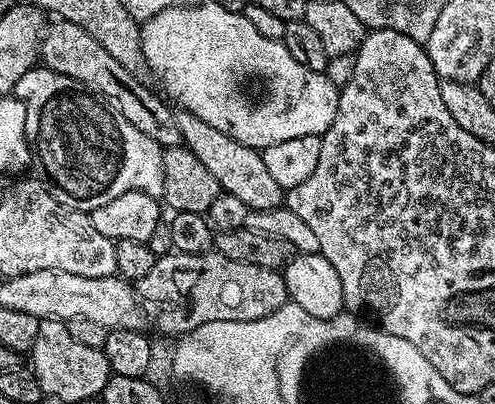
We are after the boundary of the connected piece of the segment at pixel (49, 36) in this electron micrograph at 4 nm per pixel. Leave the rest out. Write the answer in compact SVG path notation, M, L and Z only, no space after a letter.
M60 19L54 20L54 22L54 25L52 22L46 28L41 38L39 57L44 68L55 71L59 75L67 75L86 85L98 97L105 98L112 109L119 111L119 115L123 115L123 119L127 119L127 123L139 127L139 131L143 131L143 135L147 135L147 139L155 139L155 143L159 143L163 147L182 144L177 113L169 110L171 105L168 100L162 99L160 96L157 98L140 81L142 78L138 74L127 71L127 67L123 67L123 63L117 62L112 55L107 55L103 43L91 39L91 35L87 35L87 31L83 31L83 27L75 27L75 23Z

